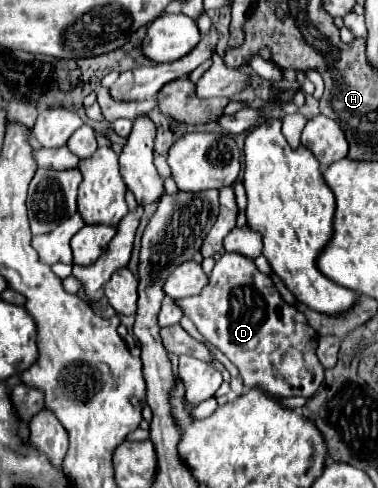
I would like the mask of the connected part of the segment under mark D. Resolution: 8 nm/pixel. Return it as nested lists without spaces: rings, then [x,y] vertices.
[[[223,253],[209,275],[207,287],[199,295],[179,299],[177,305],[183,309],[183,315],[187,315],[195,323],[199,333],[231,363],[237,365],[245,389],[259,385],[271,397],[311,397],[323,383],[323,367],[319,365],[319,359],[315,355],[317,333],[307,325],[303,313],[281,299],[281,295],[273,287],[271,277],[261,273],[249,257],[243,257],[239,253]]]

